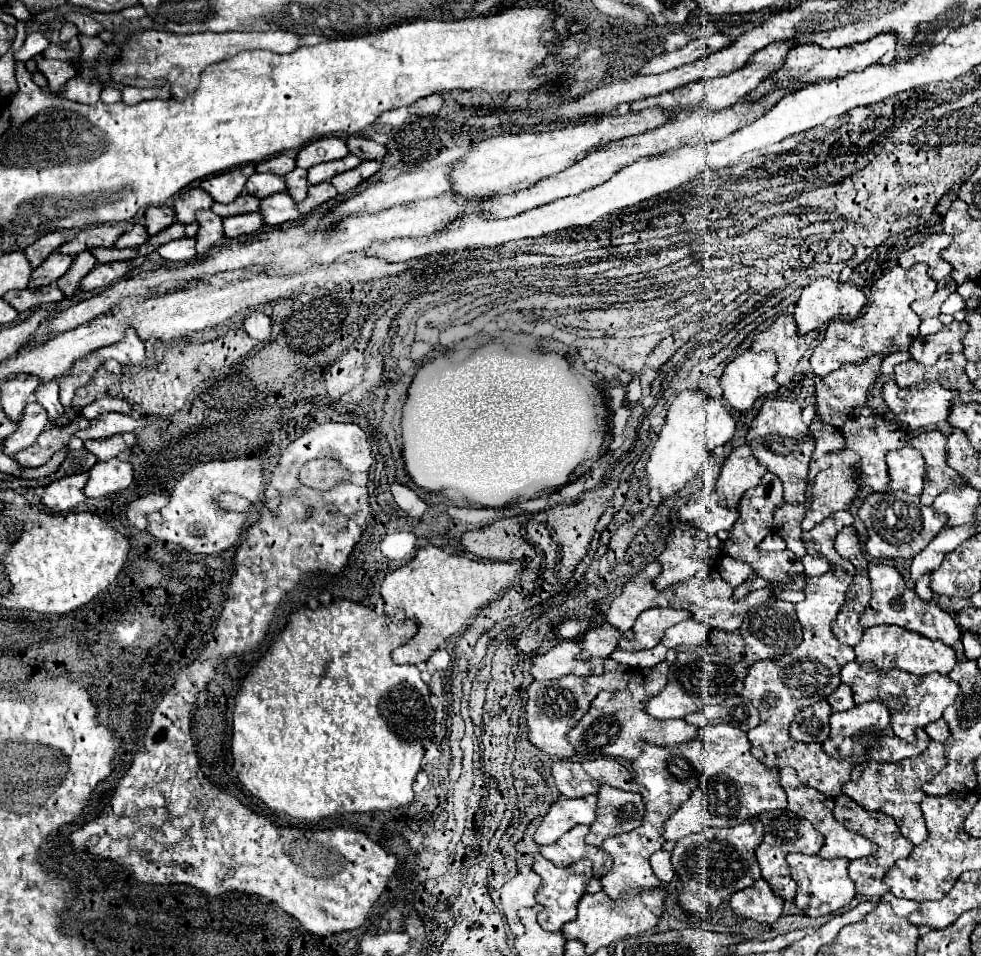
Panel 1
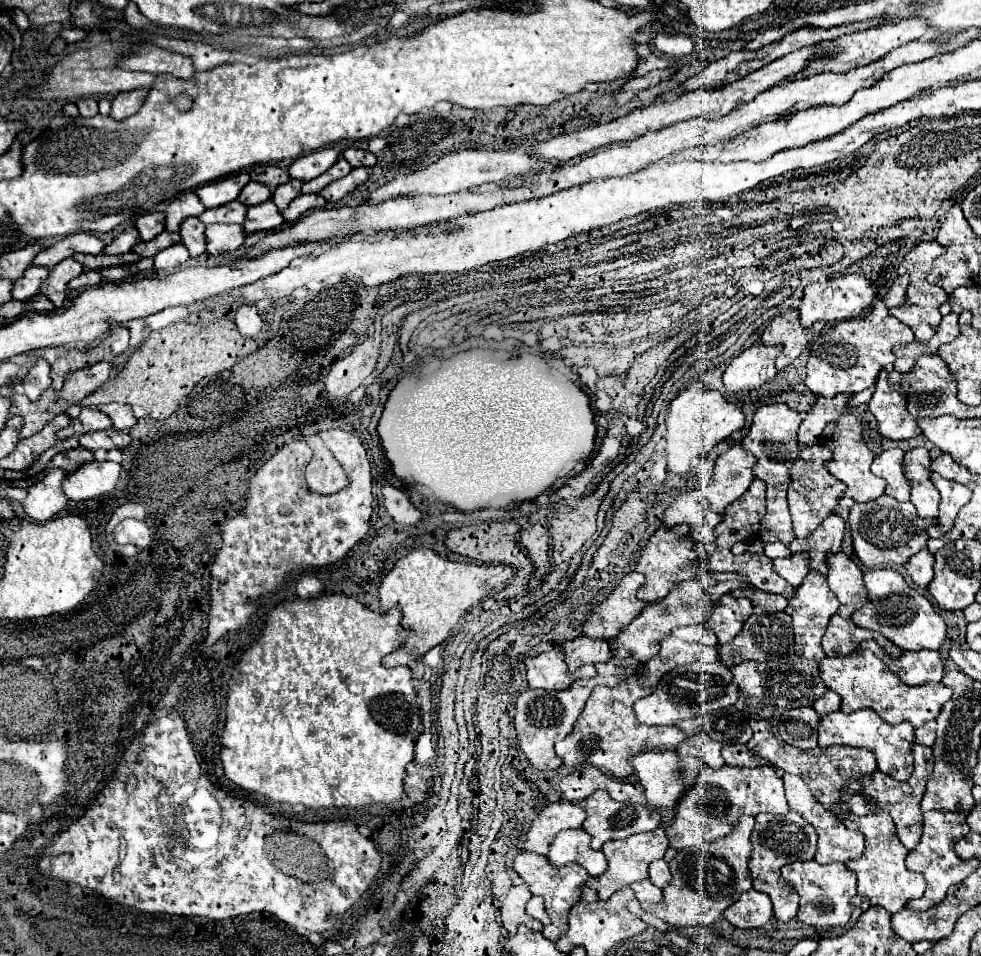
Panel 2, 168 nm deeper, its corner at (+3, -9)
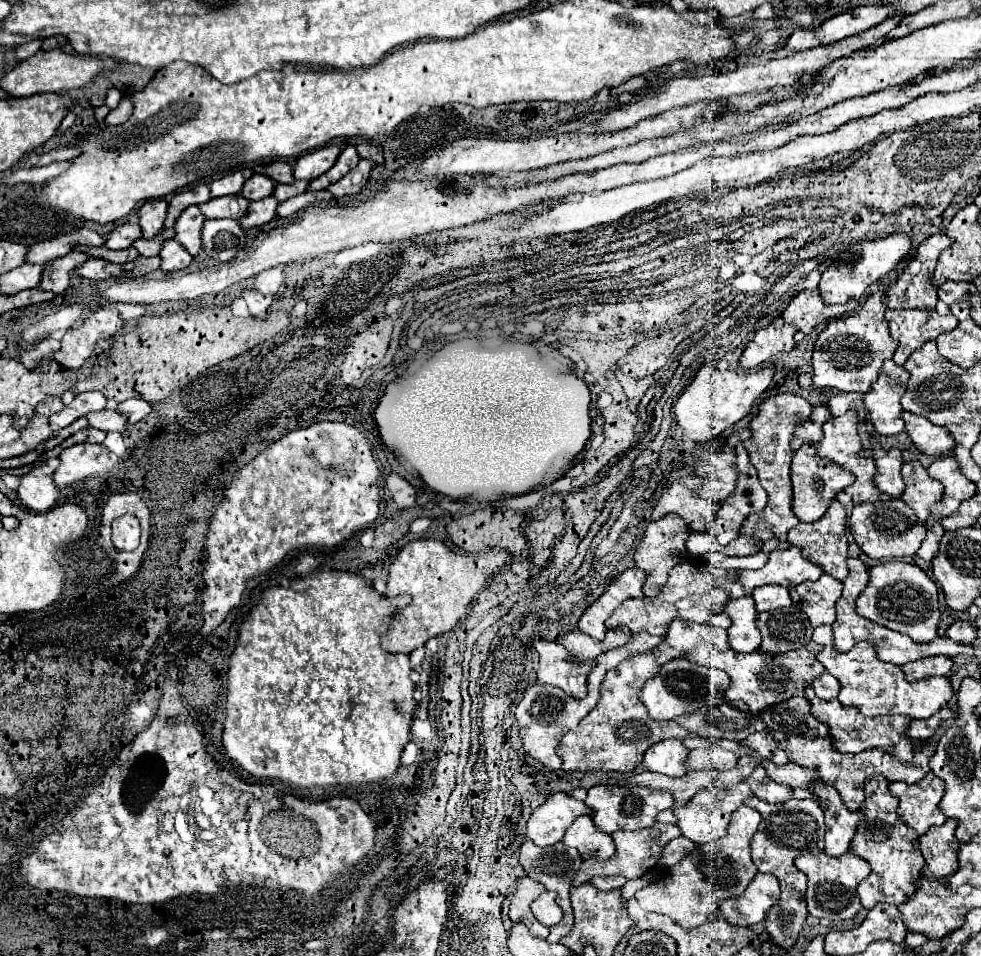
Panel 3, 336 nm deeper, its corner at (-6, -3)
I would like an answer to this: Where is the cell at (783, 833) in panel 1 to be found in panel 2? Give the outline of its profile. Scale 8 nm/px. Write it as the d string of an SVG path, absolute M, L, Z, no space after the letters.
M789 811L787 815L759 813L755 817L751 843L753 843L753 851L751 851L749 871L751 871L751 879L753 879L753 889L763 891L771 897L777 921L791 921L797 915L797 909L799 909L799 895L781 877L781 867L787 865L787 863L793 863L793 861L813 859L815 845L817 845L815 829L803 817L799 817L793 811Z

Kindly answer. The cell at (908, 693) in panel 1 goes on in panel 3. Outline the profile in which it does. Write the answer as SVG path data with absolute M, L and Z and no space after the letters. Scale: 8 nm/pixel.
M822 625L814 629L812 640L824 647L816 655L816 659L842 685L838 693L838 701L842 705L856 707L866 717L902 713L902 715L908 715L910 719L928 719L952 699L952 685L946 677L930 677L930 679L920 679L916 683L908 683L900 667L892 663L884 663L876 657L872 645L862 641L862 643L856 643L848 653L838 653L834 649L832 636L832 626Z

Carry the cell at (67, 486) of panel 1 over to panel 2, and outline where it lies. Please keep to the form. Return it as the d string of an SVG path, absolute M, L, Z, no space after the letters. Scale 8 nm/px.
M53 469L51 473L45 475L43 481L27 489L29 495L23 501L23 507L33 521L39 523L49 521L61 509L65 509L69 499L63 493L63 481L65 481L65 473L61 469Z

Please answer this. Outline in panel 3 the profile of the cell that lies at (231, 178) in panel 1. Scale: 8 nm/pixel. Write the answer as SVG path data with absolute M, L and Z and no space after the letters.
M244 169L242 171L236 171L236 173L230 173L230 175L224 175L222 179L216 179L210 189L212 189L212 197L224 197L224 195L238 195L244 181L252 175L250 169Z

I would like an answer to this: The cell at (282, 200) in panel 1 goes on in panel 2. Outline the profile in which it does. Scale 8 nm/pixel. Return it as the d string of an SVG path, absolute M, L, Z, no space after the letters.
M269 199L267 203L249 207L247 211L247 219L243 223L247 233L255 233L255 231L271 231L277 229L285 223L281 211L275 207L275 203Z

